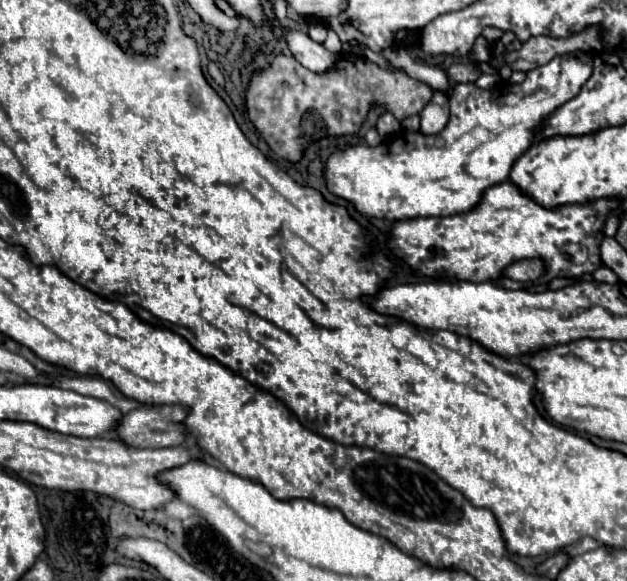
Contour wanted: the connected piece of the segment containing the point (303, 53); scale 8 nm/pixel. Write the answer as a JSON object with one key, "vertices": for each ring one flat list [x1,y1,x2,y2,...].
{"vertices":[[281,29,283,31,283,39,287,41,293,57,307,69,315,71,315,73,321,73,325,69,329,69,337,59,339,55,337,53,331,53,327,51,323,45,311,41,305,33,301,31,295,31,295,29]]}

